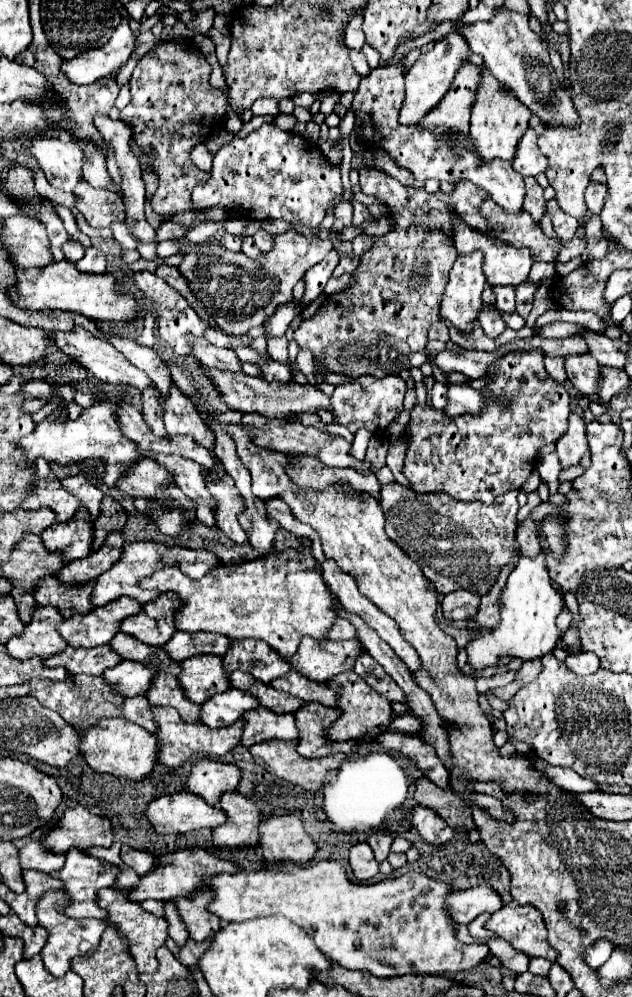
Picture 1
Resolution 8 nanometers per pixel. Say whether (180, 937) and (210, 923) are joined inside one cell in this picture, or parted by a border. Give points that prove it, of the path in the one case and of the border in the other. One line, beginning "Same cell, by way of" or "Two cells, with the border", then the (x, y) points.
Two cells, with the border (173, 902), (176, 903), (177, 911), (180, 912), (181, 919), (184, 921), (185, 927), (188, 929), (190, 938)

